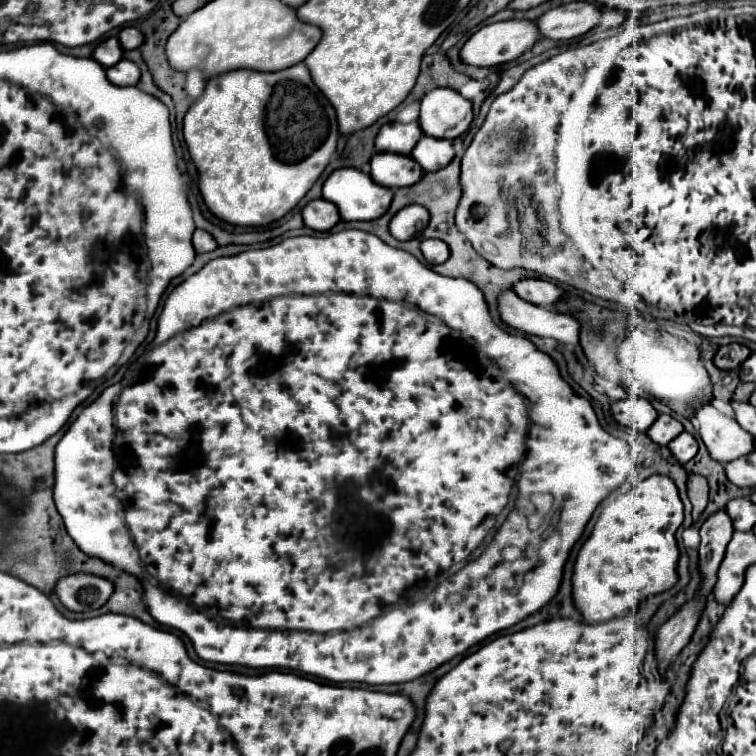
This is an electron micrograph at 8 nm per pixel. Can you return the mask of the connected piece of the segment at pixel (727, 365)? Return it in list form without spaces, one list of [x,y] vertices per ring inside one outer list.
[[[731,343],[731,345],[723,345],[719,347],[717,355],[715,355],[715,365],[723,371],[731,371],[731,369],[739,369],[739,365],[751,355],[751,351],[741,345],[741,343]]]

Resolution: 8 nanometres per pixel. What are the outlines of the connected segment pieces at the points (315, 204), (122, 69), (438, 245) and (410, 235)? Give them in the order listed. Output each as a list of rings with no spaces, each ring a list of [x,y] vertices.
[[[315,199],[307,203],[301,215],[305,225],[313,231],[331,231],[341,221],[335,205],[331,205],[331,201],[325,201],[325,199]]]
[[[123,59],[123,61],[119,61],[119,65],[113,65],[111,69],[107,69],[107,79],[113,85],[137,85],[139,67],[133,61]]]
[[[425,239],[425,241],[421,241],[421,253],[425,255],[425,259],[431,265],[439,265],[439,263],[445,263],[449,259],[449,247],[441,239]]]
[[[407,205],[403,207],[389,225],[389,231],[399,241],[409,241],[419,237],[429,225],[429,211],[423,205]]]

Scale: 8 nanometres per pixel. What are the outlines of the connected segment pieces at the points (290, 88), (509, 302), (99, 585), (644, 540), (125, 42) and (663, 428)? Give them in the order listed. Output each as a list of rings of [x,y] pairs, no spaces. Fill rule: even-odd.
[[[303,63],[277,73],[237,69],[211,77],[205,93],[183,119],[183,135],[199,171],[199,191],[207,209],[221,221],[239,227],[263,227],[285,217],[321,177],[339,139],[335,109],[315,87]]]
[[[503,293],[503,301],[501,301],[501,307],[499,307],[499,313],[501,313],[501,319],[519,329],[519,331],[525,331],[529,335],[539,335],[539,337],[551,337],[559,343],[567,343],[567,345],[577,345],[579,341],[579,323],[577,319],[573,319],[571,315],[565,315],[565,313],[557,313],[557,311],[549,311],[545,307],[537,307],[533,303],[527,303],[527,301],[521,301],[517,295],[509,295],[505,299],[505,293]]]
[[[71,573],[55,583],[55,593],[69,611],[93,611],[107,603],[113,593],[111,581],[91,573]]]
[[[651,475],[639,483],[633,491],[617,497],[603,507],[591,537],[583,543],[573,575],[573,601],[587,622],[600,622],[619,617],[625,611],[635,611],[645,597],[667,591],[677,581],[677,559],[679,549],[675,531],[683,523],[683,503],[679,499],[675,483],[667,475]]]
[[[125,27],[119,33],[119,43],[123,49],[137,49],[143,43],[143,33],[137,27]]]
[[[659,415],[647,431],[647,435],[659,445],[669,445],[669,441],[673,441],[679,433],[683,433],[683,425],[671,415]]]

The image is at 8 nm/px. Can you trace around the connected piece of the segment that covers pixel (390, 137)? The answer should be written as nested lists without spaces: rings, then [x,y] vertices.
[[[387,123],[375,137],[375,149],[377,153],[411,155],[411,149],[419,143],[419,137],[423,137],[423,131],[417,123]]]

